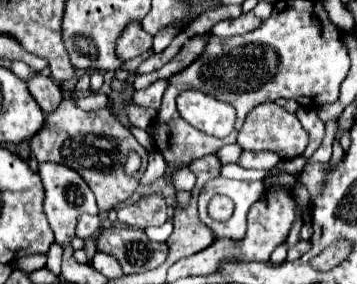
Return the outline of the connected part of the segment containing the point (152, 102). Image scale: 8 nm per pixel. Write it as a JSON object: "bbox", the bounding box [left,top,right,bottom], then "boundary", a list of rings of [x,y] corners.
{"bbox":[130,79,166,109],"boundary":[[[158,79],[150,87],[146,87],[146,89],[140,89],[140,91],[134,89],[134,93],[130,97],[130,103],[138,105],[138,107],[156,109],[160,105],[160,97],[162,97],[164,89],[166,89],[166,79]]]}

